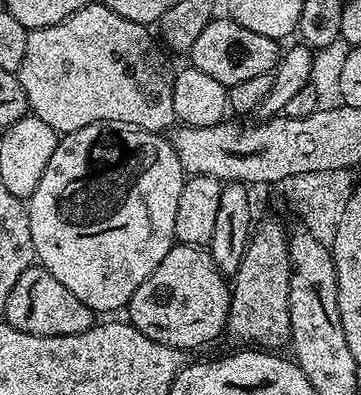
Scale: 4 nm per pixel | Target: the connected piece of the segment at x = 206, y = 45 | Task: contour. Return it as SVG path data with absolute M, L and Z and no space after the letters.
M230 16L223 17L213 17L199 33L190 51L191 69L206 72L227 87L242 84L242 80L251 80L254 76L272 74L282 57L281 43L270 36L258 36L258 32L250 32L250 28L242 28L242 24Z

